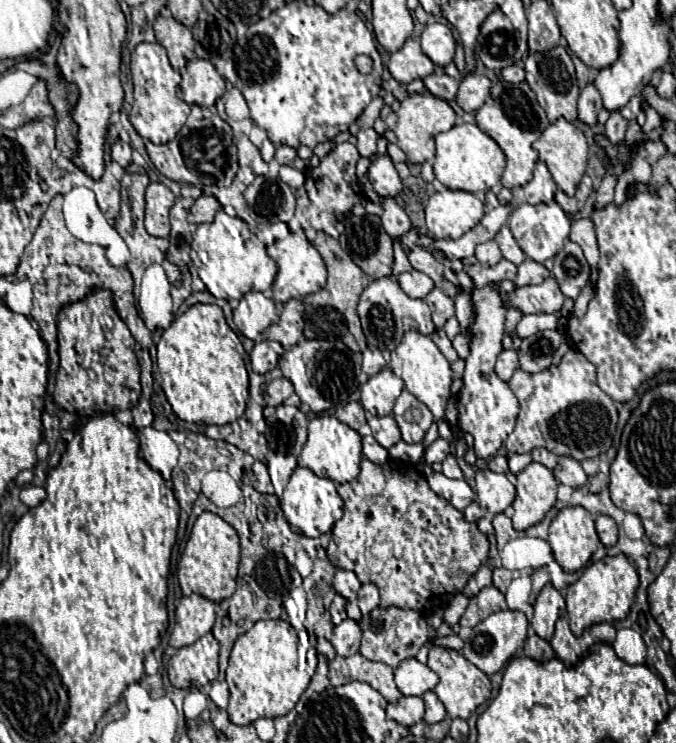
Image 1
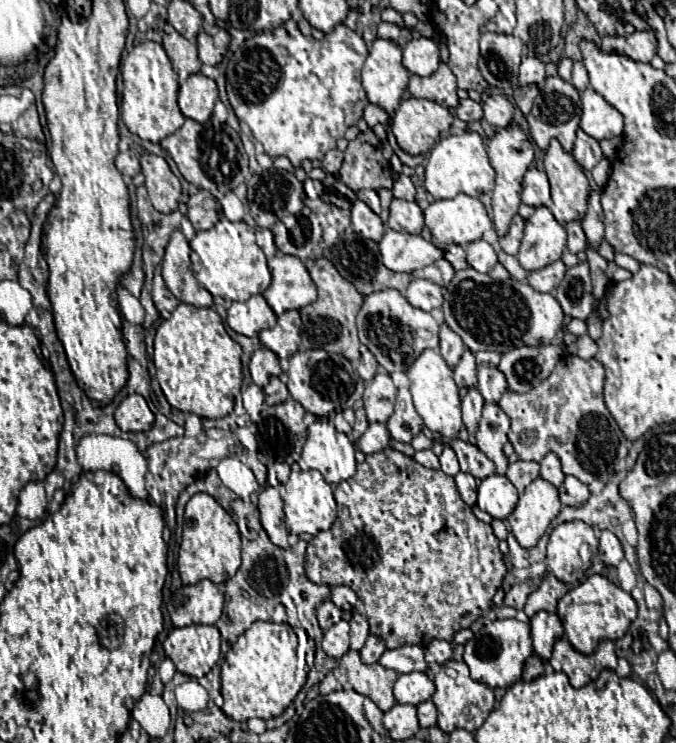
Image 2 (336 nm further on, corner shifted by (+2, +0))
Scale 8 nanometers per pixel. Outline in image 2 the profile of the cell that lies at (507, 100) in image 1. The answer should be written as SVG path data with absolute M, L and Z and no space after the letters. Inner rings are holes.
M510 125L506 129L500 129L490 141L488 141L488 157L490 163L496 171L496 187L492 193L492 211L494 211L494 229L498 233L498 237L506 235L512 217L518 213L518 205L520 205L520 193L522 193L522 177L526 173L526 169L530 167L532 159L534 159L534 147L528 141L526 133L522 133L518 129L518 125Z

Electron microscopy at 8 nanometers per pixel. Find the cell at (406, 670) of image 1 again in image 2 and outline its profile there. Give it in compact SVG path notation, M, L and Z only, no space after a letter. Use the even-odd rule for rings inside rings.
M420 671L400 675L394 685L394 697L398 703L418 705L418 703L430 699L432 693L434 693L432 679L428 679L428 675L420 673Z

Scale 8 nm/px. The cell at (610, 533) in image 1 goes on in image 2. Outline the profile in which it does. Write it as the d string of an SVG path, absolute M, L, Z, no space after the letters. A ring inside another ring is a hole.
M612 531L600 533L600 559L604 565L612 565L612 567L616 567L624 559L622 545Z

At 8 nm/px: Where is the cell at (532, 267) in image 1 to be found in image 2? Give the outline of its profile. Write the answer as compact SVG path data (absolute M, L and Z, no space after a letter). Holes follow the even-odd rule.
M554 261L550 263L548 267L544 269L538 269L538 271L532 271L528 273L528 283L536 289L536 291L542 291L542 293L552 293L558 283L562 281L562 275L566 273L566 265L562 261Z

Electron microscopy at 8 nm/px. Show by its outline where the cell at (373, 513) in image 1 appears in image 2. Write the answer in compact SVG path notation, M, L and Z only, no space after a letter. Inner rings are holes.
M384 449L380 453L374 455L366 455L366 461L358 465L356 475L338 483L334 489L334 499L338 503L338 519L334 521L334 525L328 531L320 531L312 537L312 541L308 543L306 549L306 577L316 583L316 585L328 585L328 587L336 587L336 585L346 585L350 587L356 595L356 611L360 615L364 615L370 623L370 633L378 635L380 639L384 639L388 649L398 649L402 645L414 643L424 647L428 641L432 639L444 639L444 641L452 641L454 633L460 629L468 629L478 617L486 615L486 611L490 611L492 607L492 597L496 593L496 589L502 585L504 577L506 577L506 565L502 559L502 553L498 549L498 539L492 531L490 525L478 521L472 513L472 509L460 499L460 493L456 489L454 477L446 475L442 469L426 469L422 467L418 461L414 461L412 457L406 457L400 451L394 449Z

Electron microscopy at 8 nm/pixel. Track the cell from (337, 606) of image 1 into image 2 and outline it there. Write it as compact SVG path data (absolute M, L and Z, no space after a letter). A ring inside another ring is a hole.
M324 602L317 609L317 619L322 630L328 630L335 622L341 620L338 609L332 602Z

